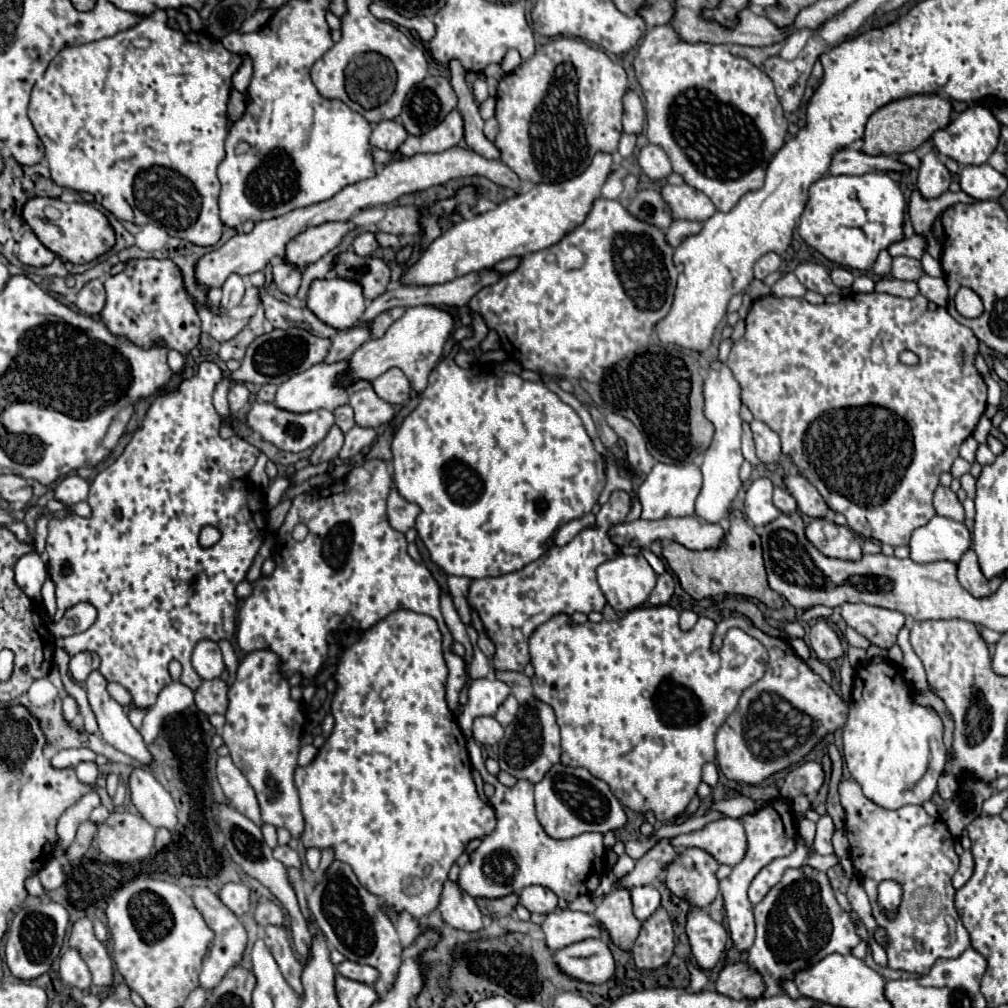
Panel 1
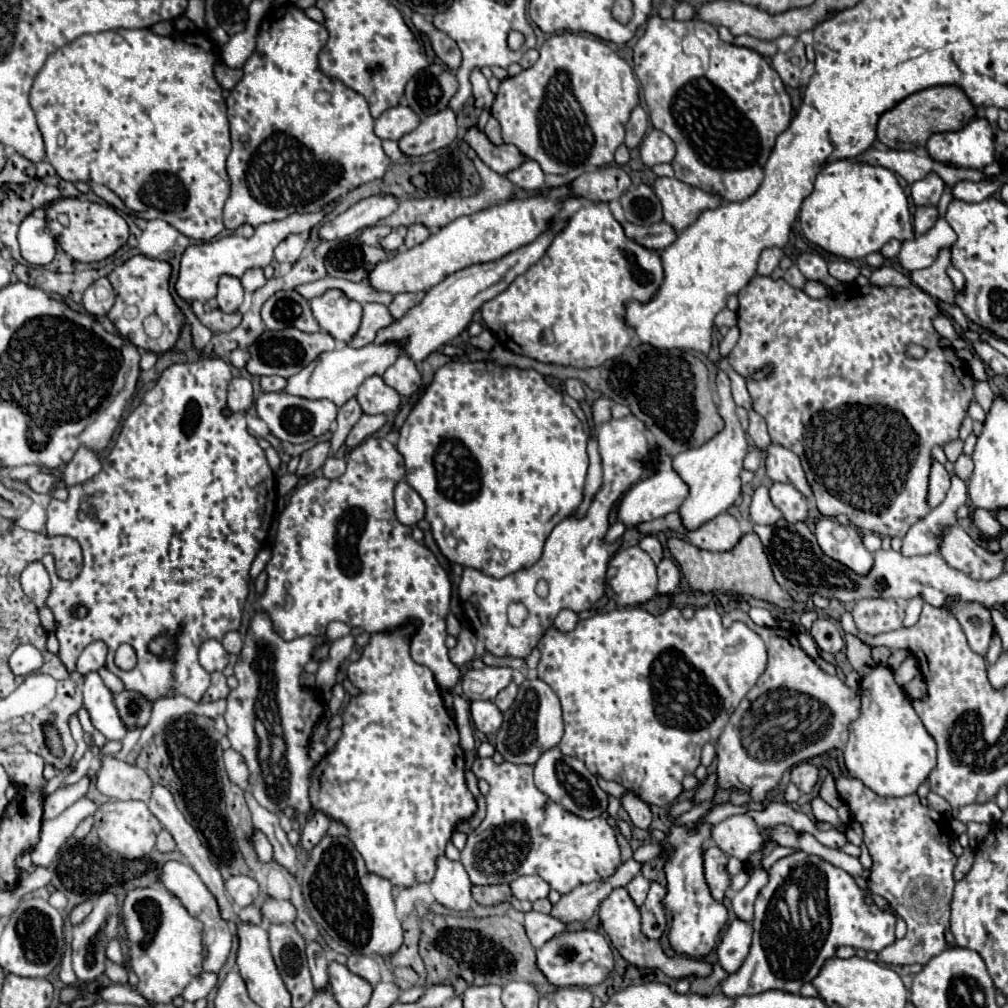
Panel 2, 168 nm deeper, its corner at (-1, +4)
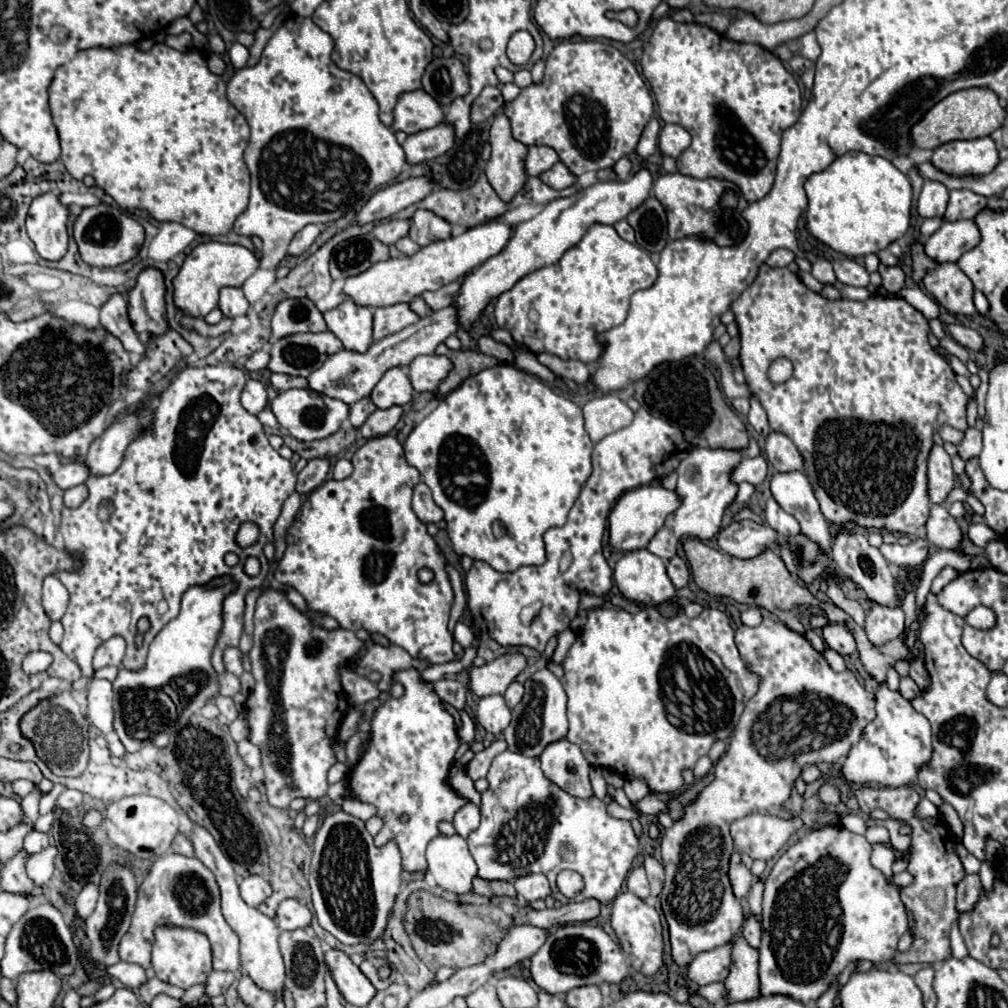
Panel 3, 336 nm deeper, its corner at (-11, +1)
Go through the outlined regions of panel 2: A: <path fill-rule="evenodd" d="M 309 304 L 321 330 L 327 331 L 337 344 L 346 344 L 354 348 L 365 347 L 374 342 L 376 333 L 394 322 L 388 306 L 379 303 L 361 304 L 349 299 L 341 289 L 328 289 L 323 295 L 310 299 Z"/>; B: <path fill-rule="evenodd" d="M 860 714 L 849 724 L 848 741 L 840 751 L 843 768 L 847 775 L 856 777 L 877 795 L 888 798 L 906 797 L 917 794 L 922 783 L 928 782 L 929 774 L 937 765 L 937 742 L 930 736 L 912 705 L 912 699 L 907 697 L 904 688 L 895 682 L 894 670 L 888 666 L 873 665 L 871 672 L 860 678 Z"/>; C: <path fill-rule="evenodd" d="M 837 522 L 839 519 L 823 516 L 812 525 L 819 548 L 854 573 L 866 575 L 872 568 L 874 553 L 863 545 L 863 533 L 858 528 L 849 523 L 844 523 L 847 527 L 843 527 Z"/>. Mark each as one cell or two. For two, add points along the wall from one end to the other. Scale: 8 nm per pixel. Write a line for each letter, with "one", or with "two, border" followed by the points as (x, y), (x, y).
A: two, border (362, 304), (360, 324), (347, 343)
B: one
C: one

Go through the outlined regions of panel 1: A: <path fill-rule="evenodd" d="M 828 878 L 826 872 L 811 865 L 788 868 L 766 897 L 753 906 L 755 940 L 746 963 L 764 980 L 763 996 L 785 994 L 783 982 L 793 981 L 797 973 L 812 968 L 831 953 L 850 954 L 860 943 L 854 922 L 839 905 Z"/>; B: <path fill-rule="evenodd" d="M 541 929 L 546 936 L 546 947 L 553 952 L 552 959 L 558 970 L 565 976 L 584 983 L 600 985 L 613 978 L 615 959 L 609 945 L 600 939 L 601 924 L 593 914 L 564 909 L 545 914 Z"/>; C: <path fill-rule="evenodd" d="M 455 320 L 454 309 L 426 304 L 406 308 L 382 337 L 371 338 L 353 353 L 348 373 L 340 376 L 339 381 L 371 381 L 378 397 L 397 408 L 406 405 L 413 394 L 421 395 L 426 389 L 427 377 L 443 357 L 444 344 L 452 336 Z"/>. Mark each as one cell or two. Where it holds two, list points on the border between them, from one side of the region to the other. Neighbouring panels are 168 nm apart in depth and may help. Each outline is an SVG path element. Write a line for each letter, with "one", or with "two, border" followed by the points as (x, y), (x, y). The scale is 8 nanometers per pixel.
A: one
B: two, border (599, 938), (584, 938), (558, 948), (553, 952)
C: two, border (371, 382), (388, 368), (396, 366), (405, 374), (414, 393)

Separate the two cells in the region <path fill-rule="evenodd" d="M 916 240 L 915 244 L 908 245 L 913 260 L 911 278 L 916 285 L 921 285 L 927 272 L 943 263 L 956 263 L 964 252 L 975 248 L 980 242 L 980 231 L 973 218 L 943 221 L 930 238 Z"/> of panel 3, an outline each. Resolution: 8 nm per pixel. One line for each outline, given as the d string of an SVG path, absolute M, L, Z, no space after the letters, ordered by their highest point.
M973 218L943 221L939 230L923 241L925 254L936 260L939 266L947 262L956 263L964 252L975 248L979 242L980 231Z
M916 239L918 242L908 245L911 252L911 259L913 271L911 272L911 278L916 285L921 285L923 278L927 275L927 272L938 267L938 262L933 260L927 254L925 254L924 243L920 239Z

